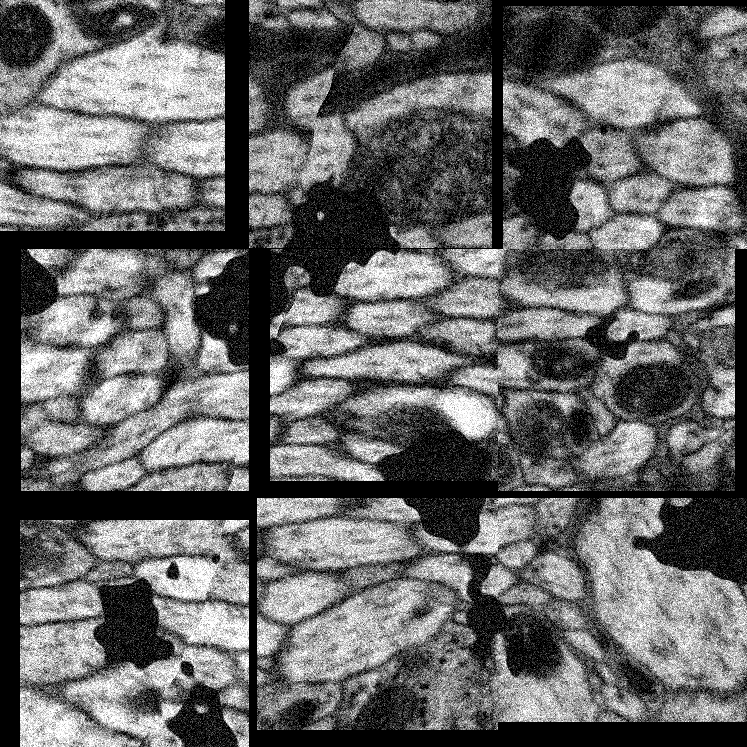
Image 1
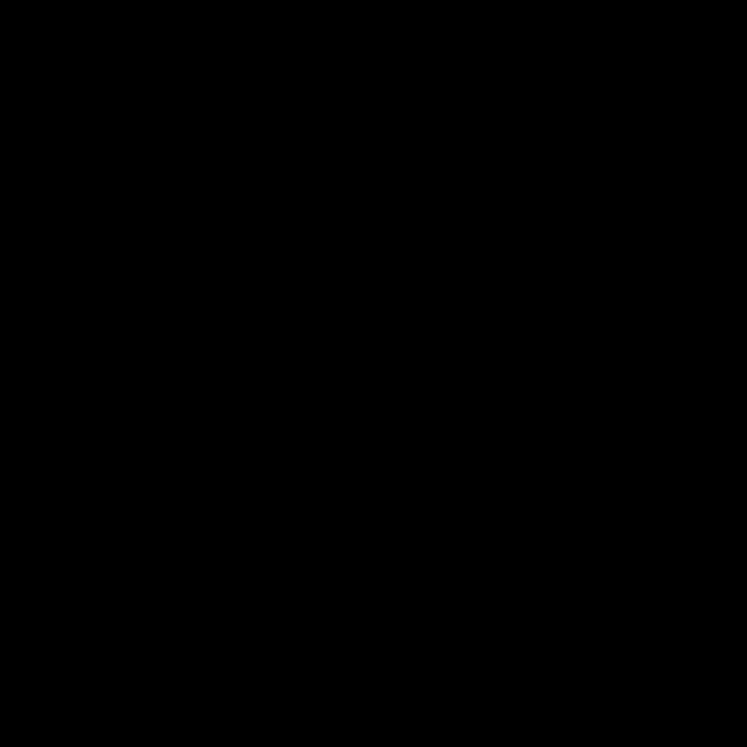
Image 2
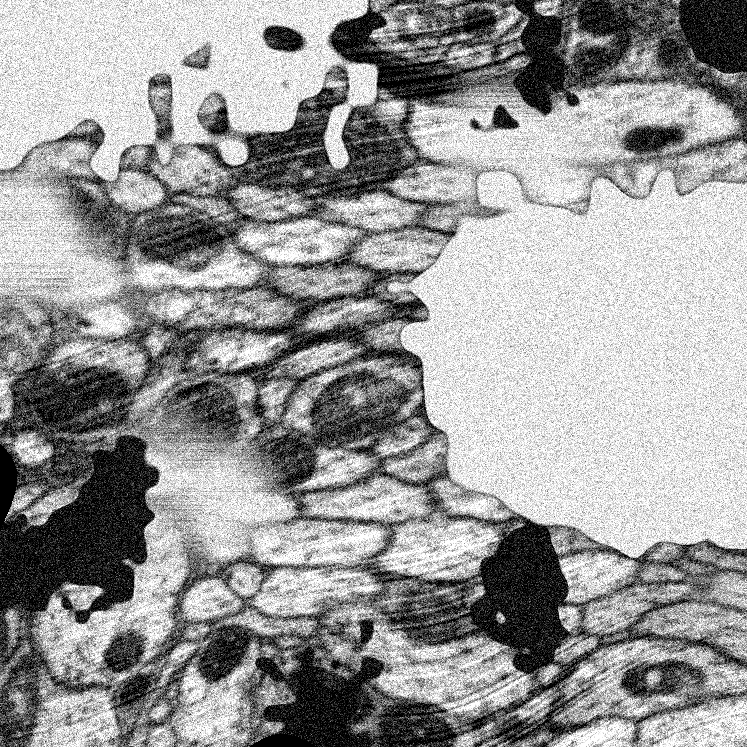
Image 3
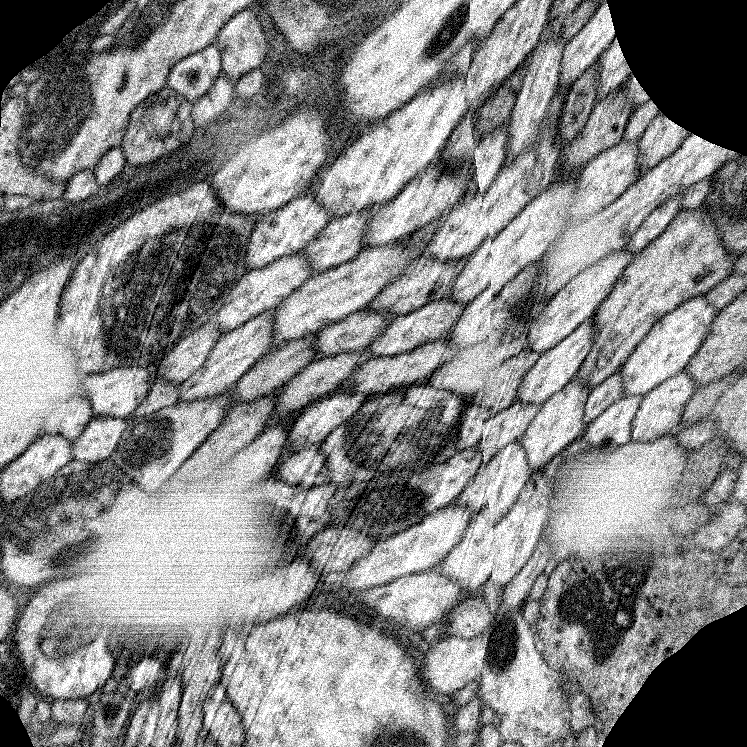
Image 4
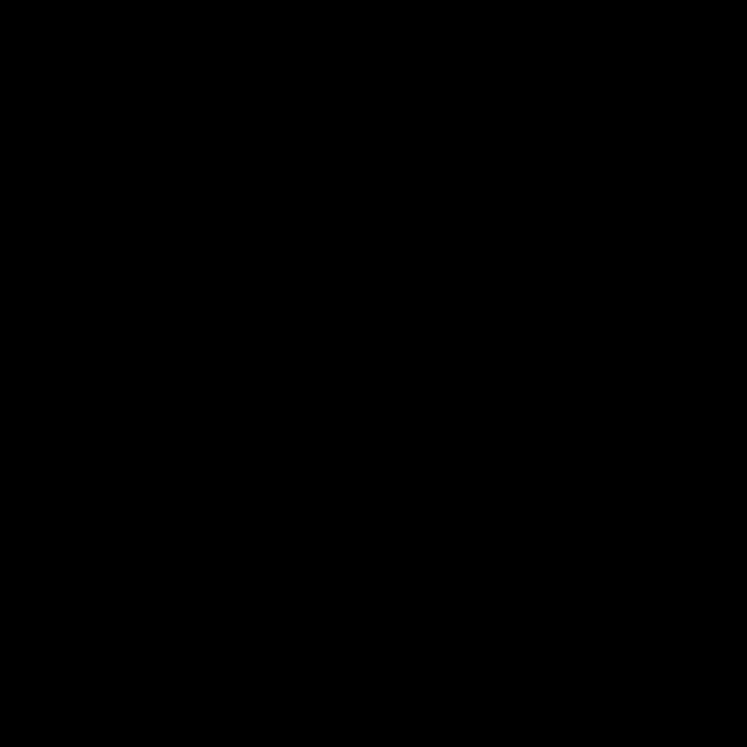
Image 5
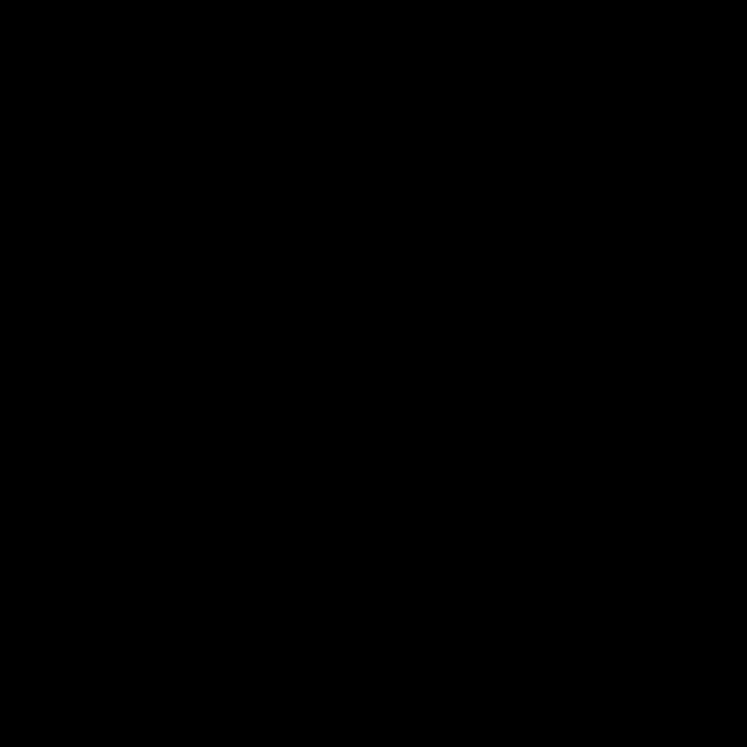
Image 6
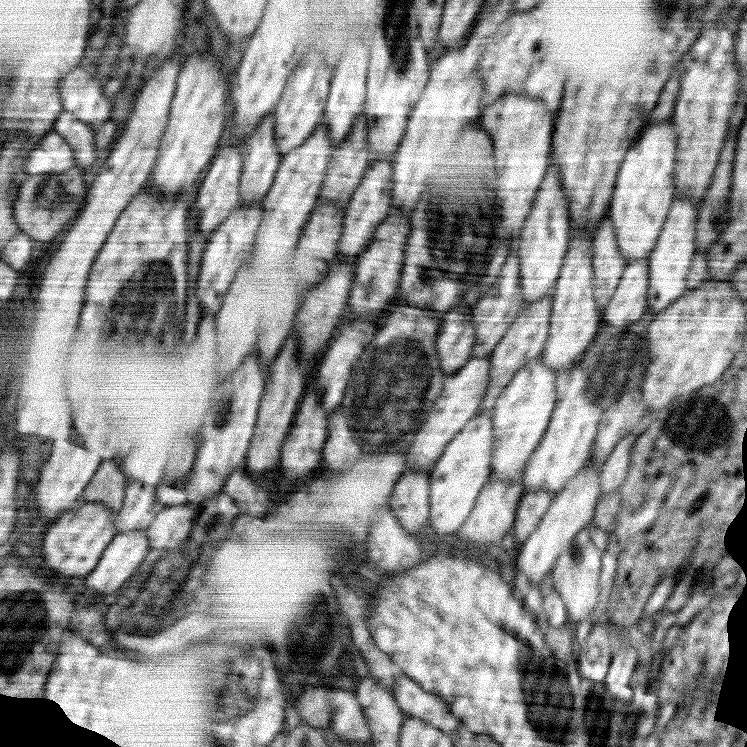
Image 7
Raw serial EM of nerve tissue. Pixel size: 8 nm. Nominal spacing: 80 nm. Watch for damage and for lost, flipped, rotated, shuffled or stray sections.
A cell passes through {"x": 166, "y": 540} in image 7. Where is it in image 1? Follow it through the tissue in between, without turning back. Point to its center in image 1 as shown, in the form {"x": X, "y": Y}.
{"x": 624, "y": 237}

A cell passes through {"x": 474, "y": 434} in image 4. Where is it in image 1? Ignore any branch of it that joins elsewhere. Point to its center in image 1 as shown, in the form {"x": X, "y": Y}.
{"x": 366, "y": 449}

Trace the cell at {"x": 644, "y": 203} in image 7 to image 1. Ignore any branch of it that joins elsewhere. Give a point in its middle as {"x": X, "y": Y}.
{"x": 224, "y": 625}

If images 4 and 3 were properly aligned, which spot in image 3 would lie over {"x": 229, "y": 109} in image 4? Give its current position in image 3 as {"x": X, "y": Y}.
{"x": 487, "y": 68}

